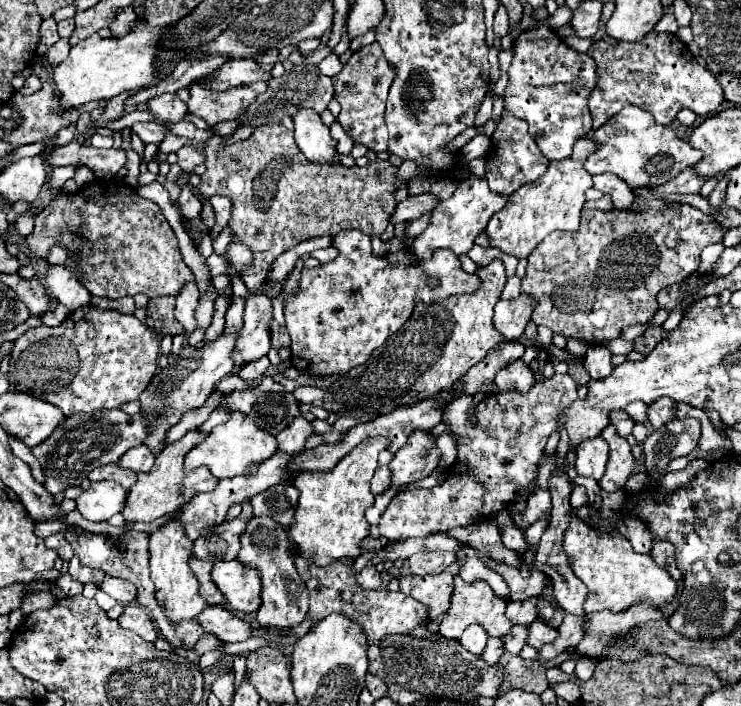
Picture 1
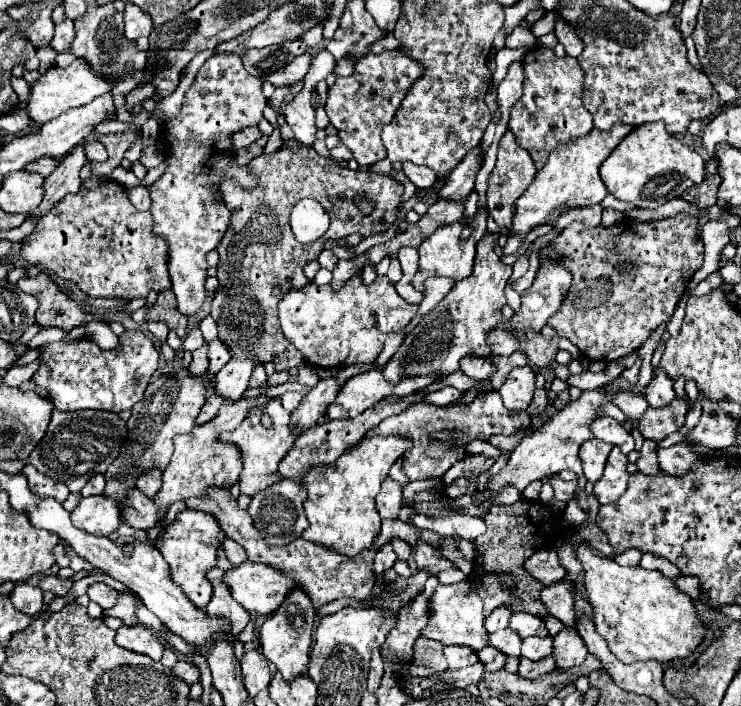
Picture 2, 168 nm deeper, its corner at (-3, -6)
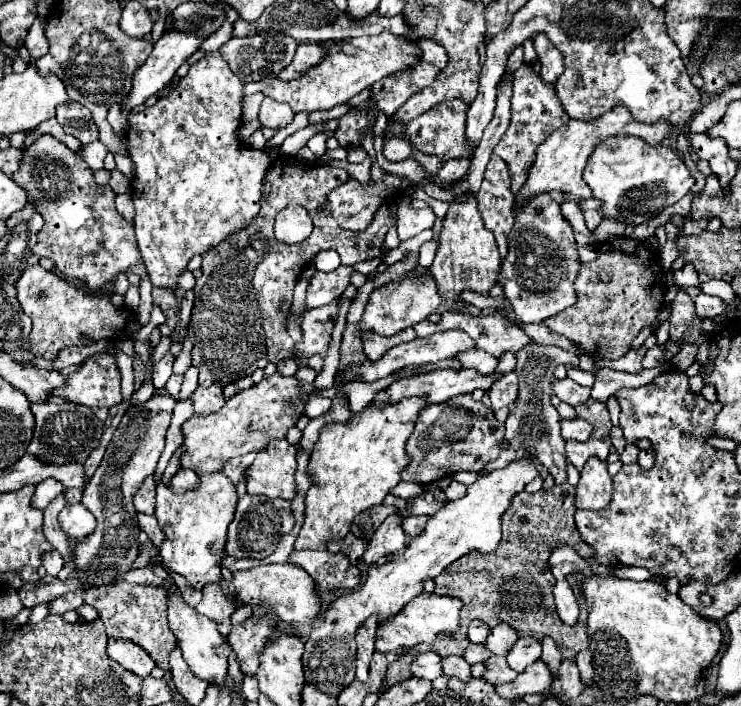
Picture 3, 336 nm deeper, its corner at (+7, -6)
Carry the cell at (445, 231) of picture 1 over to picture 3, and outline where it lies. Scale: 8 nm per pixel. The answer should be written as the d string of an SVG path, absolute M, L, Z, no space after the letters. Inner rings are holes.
M415 272L411 276L405 276L401 282L391 282L383 288L377 288L371 292L365 312L357 324L359 338L365 338L367 332L373 332L379 336L395 336L401 330L405 330L417 322L423 322L429 314L433 314L437 310L439 304L441 304L441 296L439 296L437 284L431 276L427 276L425 272L423 274Z

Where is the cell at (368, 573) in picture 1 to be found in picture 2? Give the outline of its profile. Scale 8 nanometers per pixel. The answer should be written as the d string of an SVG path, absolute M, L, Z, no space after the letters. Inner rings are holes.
M385 544L385 546L377 552L377 562L375 562L375 568L373 568L375 576L383 576L383 572L389 570L389 568L395 564L395 560L397 560L397 556L395 556L391 544Z

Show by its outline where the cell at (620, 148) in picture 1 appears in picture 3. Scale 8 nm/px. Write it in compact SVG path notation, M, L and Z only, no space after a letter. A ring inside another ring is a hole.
M639 138L603 140L589 156L583 180L591 188L593 198L603 202L599 210L601 216L615 218L629 226L637 226L659 216L663 208L679 202L695 184L685 162L671 148L649 146Z

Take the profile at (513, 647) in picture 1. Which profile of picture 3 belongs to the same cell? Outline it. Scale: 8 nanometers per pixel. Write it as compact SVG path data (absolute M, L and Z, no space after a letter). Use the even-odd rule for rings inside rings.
M447 656L441 660L441 668L445 676L455 676L459 680L471 680L471 672L469 672L469 664L461 658L461 656Z

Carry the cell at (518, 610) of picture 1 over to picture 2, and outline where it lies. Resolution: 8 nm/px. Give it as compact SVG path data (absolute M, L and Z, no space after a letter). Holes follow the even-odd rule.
M511 628L493 632L493 634L491 634L491 640L489 640L491 646L495 646L497 650L501 648L501 652L507 654L507 656L519 656L519 652L521 652L521 642L523 642L523 640L519 640L519 636L515 636L515 632L511 632Z

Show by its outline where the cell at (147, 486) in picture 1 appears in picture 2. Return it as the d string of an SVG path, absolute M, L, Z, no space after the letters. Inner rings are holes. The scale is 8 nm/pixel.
M259 396L255 400L239 400L239 402L227 402L223 404L223 408L219 410L217 418L213 418L211 422L203 424L203 426L195 426L189 434L183 436L175 436L175 452L173 458L169 462L169 466L163 470L163 486L161 490L153 496L153 502L157 506L157 510L167 510L173 502L177 500L187 500L187 498L195 498L195 496L205 496L207 488L231 488L237 480L239 480L239 472L241 472L241 458L237 448L233 446L225 446L217 440L217 436L221 432L232 432L243 422L243 418L247 416L247 410L259 404L269 402L269 396Z

